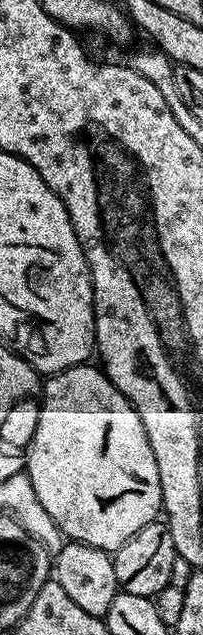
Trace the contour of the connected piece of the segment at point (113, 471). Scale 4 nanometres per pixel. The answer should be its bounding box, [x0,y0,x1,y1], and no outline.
[25,363,163,551]

